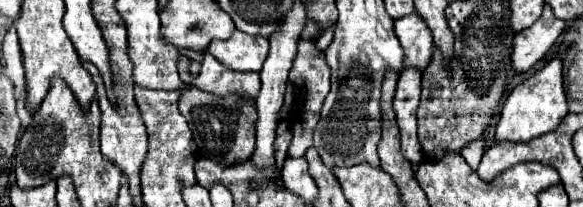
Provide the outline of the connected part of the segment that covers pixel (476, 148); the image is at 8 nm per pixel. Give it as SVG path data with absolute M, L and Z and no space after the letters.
M479 138L477 142L471 142L469 146L465 146L465 150L461 150L461 156L465 158L465 162L469 164L471 170L479 168L479 162L483 158L483 138Z

